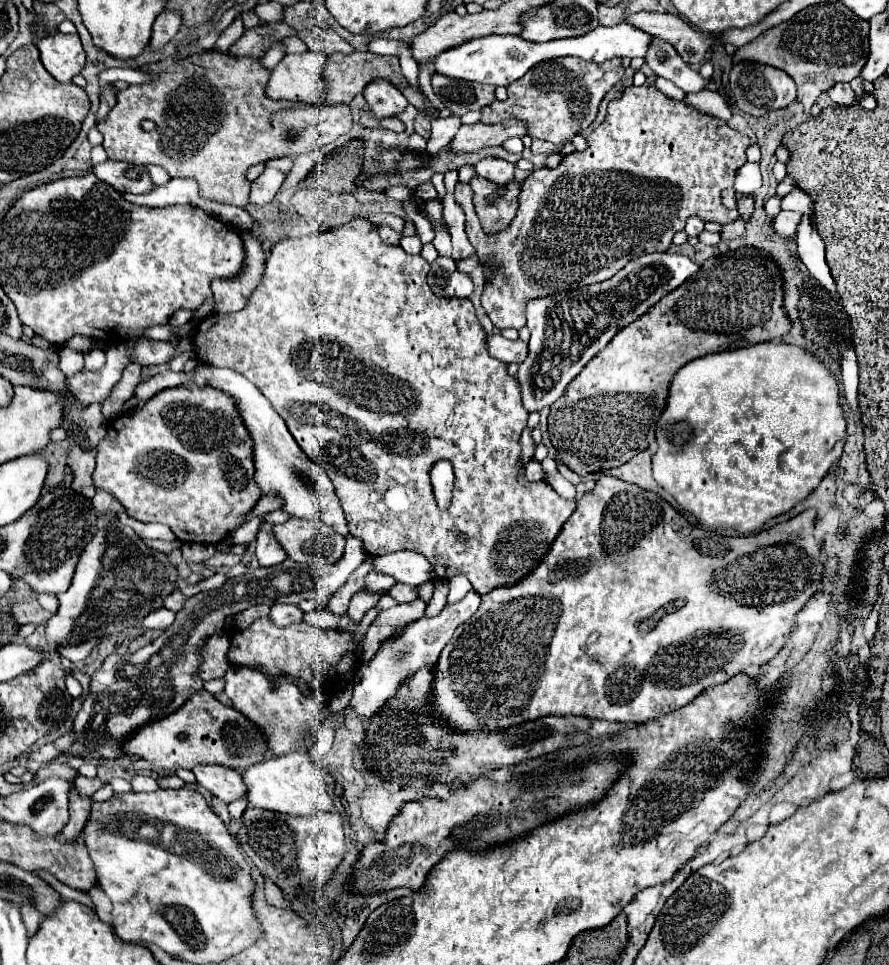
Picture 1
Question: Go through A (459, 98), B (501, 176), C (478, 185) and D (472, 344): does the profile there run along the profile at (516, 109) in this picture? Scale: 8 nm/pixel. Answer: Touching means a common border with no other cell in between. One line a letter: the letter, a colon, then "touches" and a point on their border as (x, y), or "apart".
A: touches (488, 104)
B: apart
C: apart
D: apart

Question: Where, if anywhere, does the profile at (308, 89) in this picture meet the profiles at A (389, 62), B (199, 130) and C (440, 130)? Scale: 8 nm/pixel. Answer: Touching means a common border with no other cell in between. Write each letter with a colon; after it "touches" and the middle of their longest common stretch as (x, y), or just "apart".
A: touches (324, 79)
B: touches (285, 98)
C: apart

